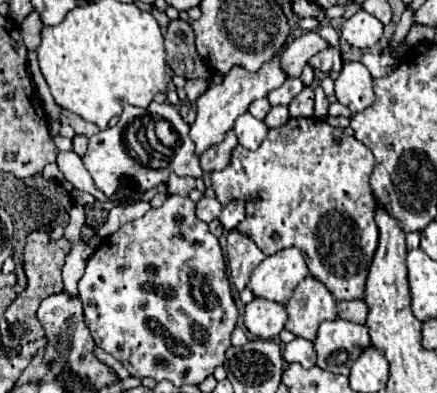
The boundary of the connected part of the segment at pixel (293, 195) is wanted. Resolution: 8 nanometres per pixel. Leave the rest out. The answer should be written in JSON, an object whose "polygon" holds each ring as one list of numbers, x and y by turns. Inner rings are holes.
{"polygon":[[290,118,284,126,280,128,272,128,268,132,268,136,264,138,264,142,260,144,258,150,246,150,244,146,236,146,232,150,232,156,230,156,230,162,224,170,214,170,210,174,210,182,212,182,212,190,216,194,216,200,226,206,234,200,246,200,246,218,236,226,236,232,242,232,246,234,266,256,272,256,284,248,298,248,302,254,304,254,304,260,308,264,308,270,310,274,320,280,336,300,358,300,364,296,364,284,366,284,366,276,368,276,368,268,370,268,370,262,372,262,372,256,374,256,374,250,376,250,376,244,378,244,378,228,374,224,374,208,376,208,376,202,374,202,374,196,372,196,372,188,370,188,370,174,372,174,372,168,374,168,374,156,372,152,360,144,358,140,354,140,354,136,346,136,344,130,340,128,332,128,328,126,324,120,318,120,318,118],[334,140,340,140,340,144,336,144],[252,194,258,194,260,200,254,204,250,202,250,196]]}

